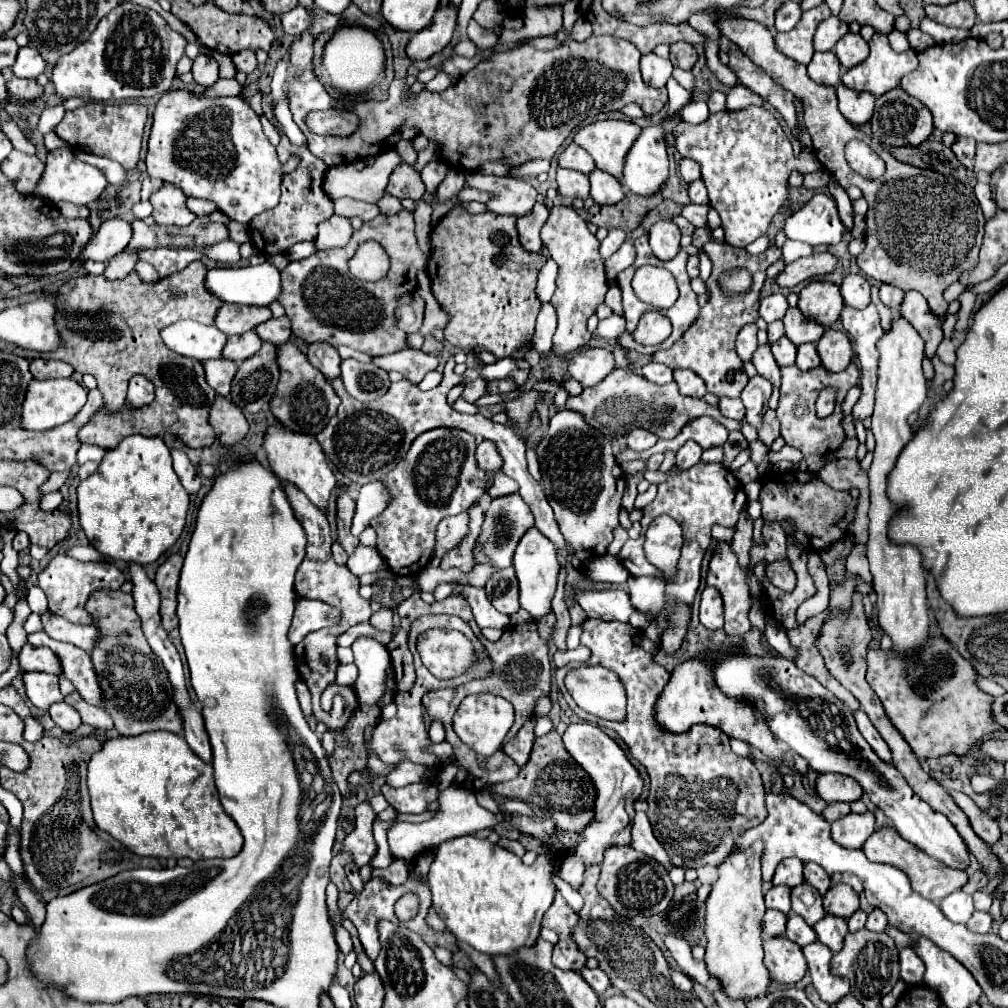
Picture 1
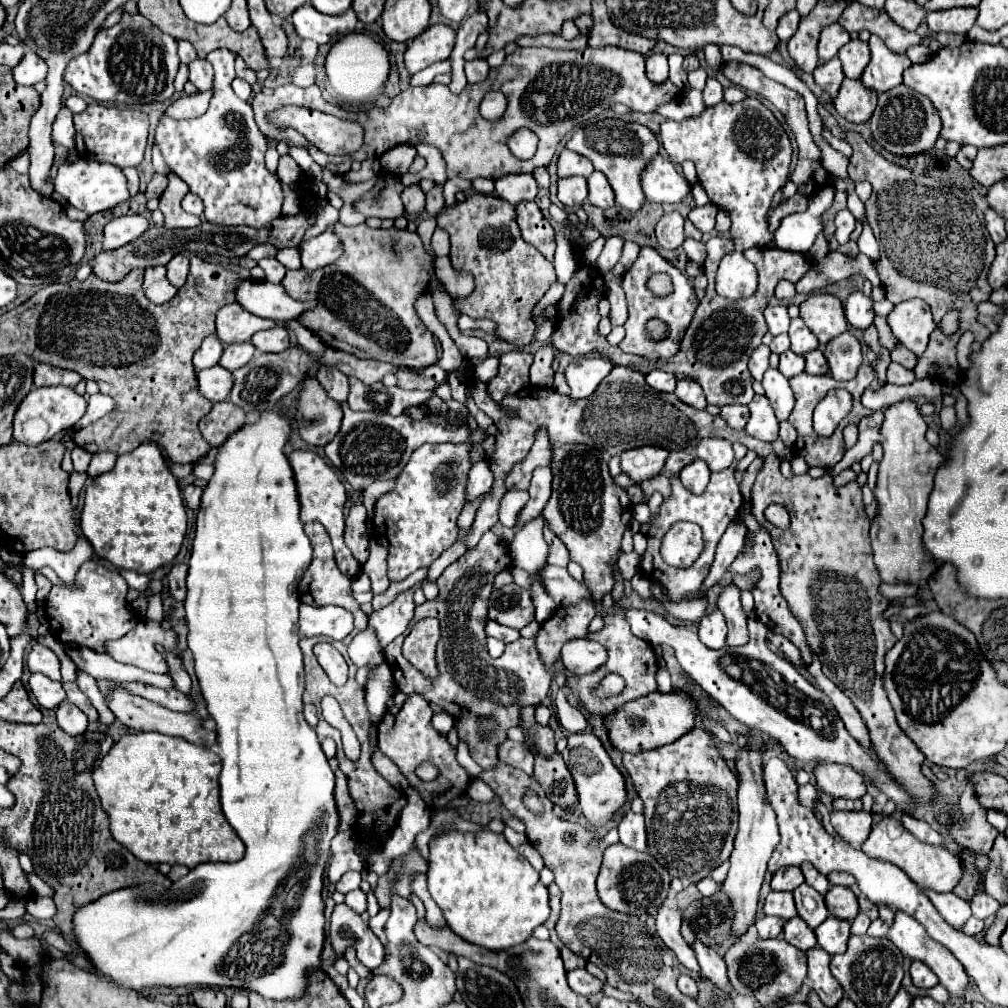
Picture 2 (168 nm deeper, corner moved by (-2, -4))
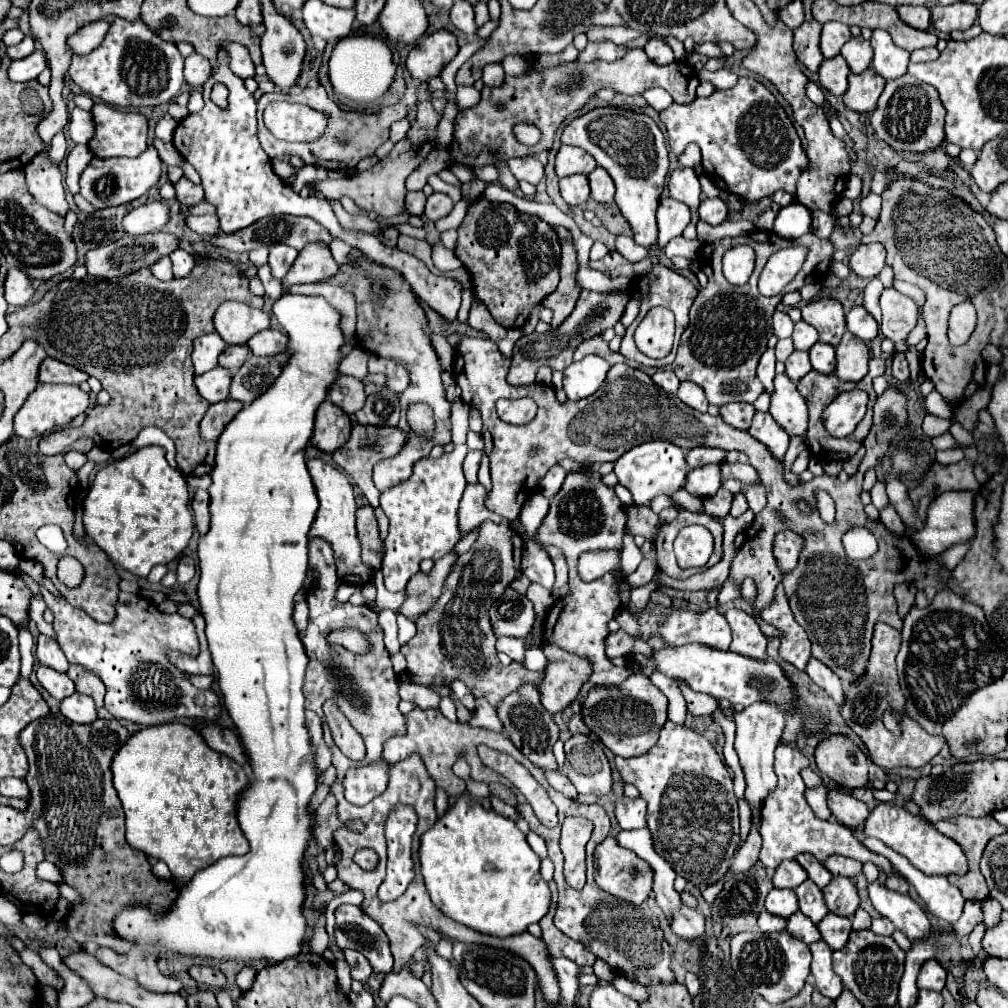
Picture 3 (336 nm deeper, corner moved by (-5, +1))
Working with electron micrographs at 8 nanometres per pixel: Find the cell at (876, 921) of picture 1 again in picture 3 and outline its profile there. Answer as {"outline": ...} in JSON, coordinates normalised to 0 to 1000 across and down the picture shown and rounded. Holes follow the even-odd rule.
{"outline":[[[868,911],[868,913],[866,913],[864,923],[866,923],[868,927],[874,927],[874,929],[884,929],[888,921],[886,921],[886,915],[884,915],[884,913],[878,913],[878,911]]]}

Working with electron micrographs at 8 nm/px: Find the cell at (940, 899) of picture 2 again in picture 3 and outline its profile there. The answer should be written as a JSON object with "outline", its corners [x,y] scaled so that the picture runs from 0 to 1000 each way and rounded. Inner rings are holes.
{"outline":[[[858,831],[856,837],[864,845],[878,849],[900,871],[900,875],[904,875],[908,879],[908,883],[912,885],[912,889],[920,897],[920,903],[926,909],[930,909],[930,911],[934,911],[941,917],[947,917],[951,913],[951,909],[955,905],[957,891],[953,889],[953,885],[945,877],[941,877],[939,869],[920,869],[920,867],[916,867],[906,857],[902,857],[894,847],[890,847],[888,843],[884,843],[882,839],[878,839],[870,831]]]}

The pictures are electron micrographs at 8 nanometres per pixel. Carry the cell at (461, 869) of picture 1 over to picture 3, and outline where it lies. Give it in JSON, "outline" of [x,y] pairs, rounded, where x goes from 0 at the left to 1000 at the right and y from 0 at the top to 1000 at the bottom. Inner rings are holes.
{"outline":[[[457,788],[445,804],[434,812],[434,815],[418,829],[416,857],[422,871],[424,885],[430,897],[445,911],[489,929],[509,929],[523,923],[525,917],[535,915],[545,903],[547,885],[543,875],[535,867],[535,851],[527,845],[521,827],[509,813],[495,806],[481,804],[467,788]]]}

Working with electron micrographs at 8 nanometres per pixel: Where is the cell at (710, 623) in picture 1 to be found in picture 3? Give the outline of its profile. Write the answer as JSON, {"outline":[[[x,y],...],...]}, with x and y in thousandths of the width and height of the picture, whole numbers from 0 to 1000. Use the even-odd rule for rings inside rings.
{"outline":[[[666,605],[652,623],[652,629],[666,641],[678,639],[699,639],[711,645],[723,645],[725,627],[721,615],[711,605],[686,607]]]}

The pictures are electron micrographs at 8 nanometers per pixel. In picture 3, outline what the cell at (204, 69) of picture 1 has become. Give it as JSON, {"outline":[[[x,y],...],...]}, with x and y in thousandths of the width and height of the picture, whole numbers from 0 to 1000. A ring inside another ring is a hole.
{"outline":[[[191,52],[189,56],[184,58],[184,81],[189,87],[199,87],[207,75],[209,75],[207,60],[197,56],[195,52]]]}

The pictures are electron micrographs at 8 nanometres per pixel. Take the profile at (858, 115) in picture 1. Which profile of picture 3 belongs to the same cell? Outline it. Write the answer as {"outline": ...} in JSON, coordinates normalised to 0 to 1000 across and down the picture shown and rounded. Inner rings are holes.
{"outline":[[[866,67],[854,73],[842,73],[842,87],[838,91],[838,103],[848,111],[864,111],[878,87],[878,77],[874,77]]]}

